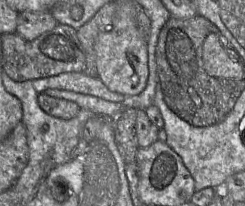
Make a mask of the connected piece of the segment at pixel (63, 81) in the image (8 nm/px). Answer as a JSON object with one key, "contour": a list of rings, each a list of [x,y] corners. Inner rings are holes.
{"contour":[[[63,73],[57,76],[32,80],[38,94],[47,89],[59,89],[102,98],[113,103],[123,103],[127,96],[110,91],[99,77],[85,73]]]}

